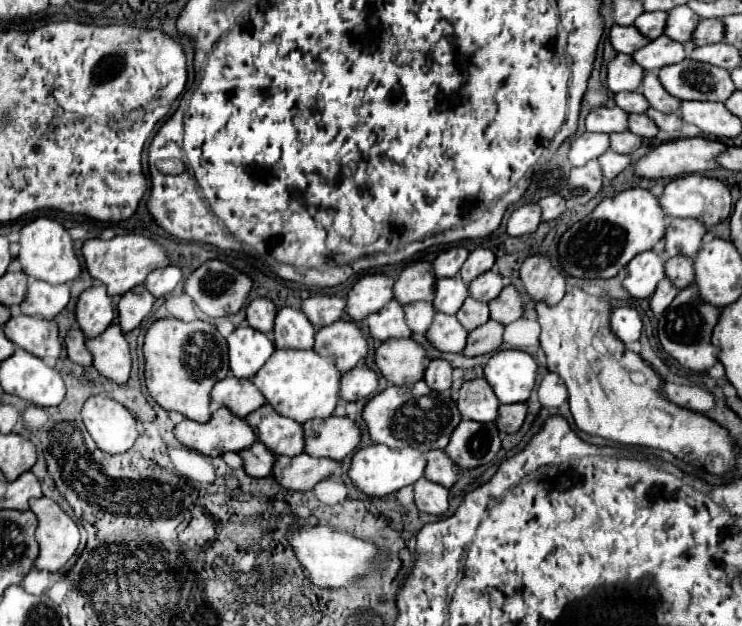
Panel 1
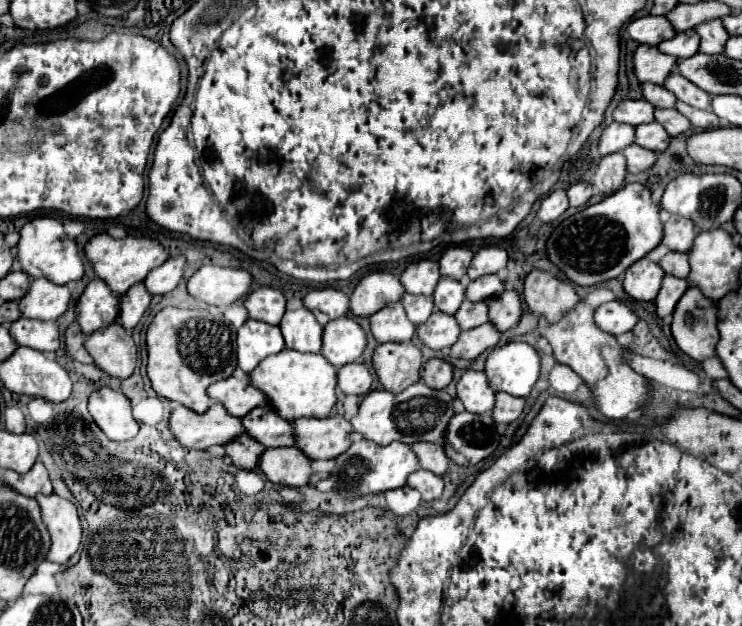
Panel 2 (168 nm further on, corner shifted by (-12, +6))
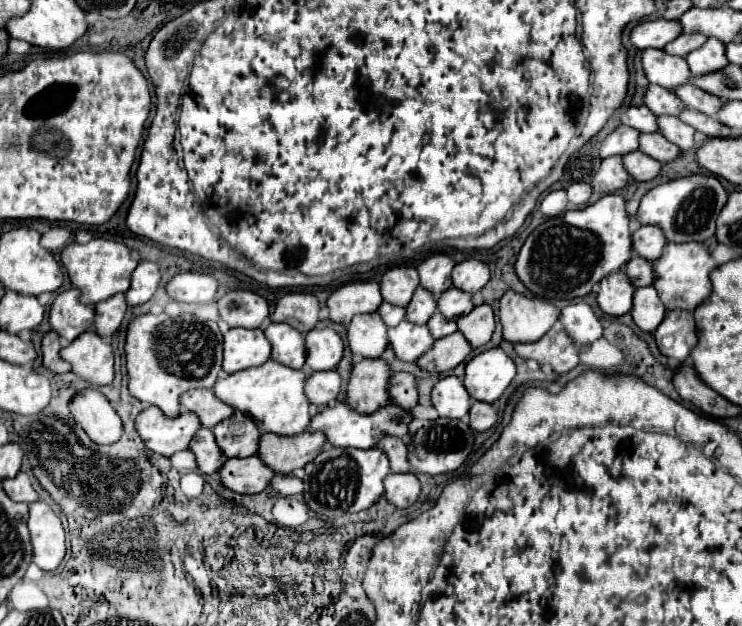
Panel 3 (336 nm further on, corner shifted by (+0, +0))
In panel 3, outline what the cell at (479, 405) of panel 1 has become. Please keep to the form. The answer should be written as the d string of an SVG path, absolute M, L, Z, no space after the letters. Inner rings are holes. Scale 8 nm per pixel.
M446 376L432 388L432 404L444 418L466 418L472 400L460 378Z

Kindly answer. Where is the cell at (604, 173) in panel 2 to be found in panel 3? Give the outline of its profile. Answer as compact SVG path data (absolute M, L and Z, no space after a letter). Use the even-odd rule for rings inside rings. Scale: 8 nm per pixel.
M620 156L604 158L598 172L592 178L592 190L598 194L612 194L614 190L624 188L628 182L628 172L622 166Z

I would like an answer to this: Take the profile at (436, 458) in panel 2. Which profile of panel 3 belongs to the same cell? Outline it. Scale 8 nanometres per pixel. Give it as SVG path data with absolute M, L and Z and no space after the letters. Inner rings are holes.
M384 440L384 444L378 444L378 448L386 450L392 472L412 472L408 460L408 446L402 440Z

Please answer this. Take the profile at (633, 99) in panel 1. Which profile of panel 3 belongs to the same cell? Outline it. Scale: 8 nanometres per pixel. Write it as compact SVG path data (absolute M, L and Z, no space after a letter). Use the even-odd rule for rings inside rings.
M656 84L648 86L648 90L646 90L646 94L644 94L644 104L646 104L656 116L662 116L662 114L678 116L680 110L686 108L686 106L682 104L682 100L678 100L670 90L660 88L660 86L656 86Z

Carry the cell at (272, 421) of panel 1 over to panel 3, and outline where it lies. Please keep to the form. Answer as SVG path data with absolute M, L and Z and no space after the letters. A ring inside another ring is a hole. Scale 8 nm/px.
M236 410L230 418L214 426L214 436L220 444L220 450L224 450L228 458L246 458L258 452L262 432L256 428L256 422L250 416Z

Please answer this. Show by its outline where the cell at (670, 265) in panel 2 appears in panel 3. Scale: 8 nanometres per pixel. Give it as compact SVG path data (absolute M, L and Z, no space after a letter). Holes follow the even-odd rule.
M634 256L628 264L626 264L626 272L628 276L632 276L634 284L636 286L652 286L654 280L656 280L656 274L654 274L654 264L640 258L640 256Z

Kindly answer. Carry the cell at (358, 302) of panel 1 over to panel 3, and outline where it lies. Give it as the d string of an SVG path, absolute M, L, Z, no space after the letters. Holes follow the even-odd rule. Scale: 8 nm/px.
M376 282L344 284L328 298L326 304L330 308L330 320L348 326L356 314L378 310L378 306L382 304L380 284Z

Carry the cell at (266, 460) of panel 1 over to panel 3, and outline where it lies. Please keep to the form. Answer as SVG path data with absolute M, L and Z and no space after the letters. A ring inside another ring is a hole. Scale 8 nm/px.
M200 428L200 432L196 432L196 440L192 440L190 450L194 450L202 474L216 474L224 466L224 452L218 448L214 434L208 428Z

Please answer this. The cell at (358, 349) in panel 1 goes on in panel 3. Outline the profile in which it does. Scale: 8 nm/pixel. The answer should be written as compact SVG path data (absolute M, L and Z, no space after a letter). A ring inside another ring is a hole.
M314 328L306 334L306 368L334 370L344 358L344 340L332 328Z

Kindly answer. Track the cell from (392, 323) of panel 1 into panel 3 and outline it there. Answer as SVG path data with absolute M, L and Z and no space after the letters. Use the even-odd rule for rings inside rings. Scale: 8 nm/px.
M378 312L358 314L348 326L348 344L354 356L380 358L388 346L388 326Z

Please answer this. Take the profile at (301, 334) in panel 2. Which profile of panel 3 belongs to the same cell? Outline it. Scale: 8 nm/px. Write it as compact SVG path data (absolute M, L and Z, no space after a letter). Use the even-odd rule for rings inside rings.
M270 322L270 326L264 330L266 338L272 344L272 358L276 362L282 362L290 368L302 368L306 362L306 348L304 348L304 336L282 322Z

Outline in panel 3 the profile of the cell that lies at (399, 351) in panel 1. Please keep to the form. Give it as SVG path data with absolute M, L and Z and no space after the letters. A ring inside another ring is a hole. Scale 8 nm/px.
M362 358L354 364L352 376L348 382L346 402L360 412L374 412L380 404L386 404L388 386L392 378L392 368L382 358Z

